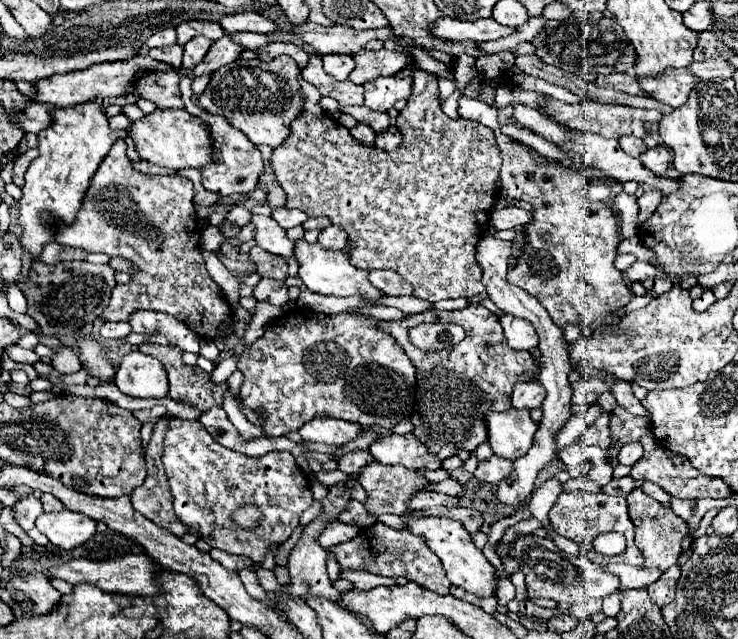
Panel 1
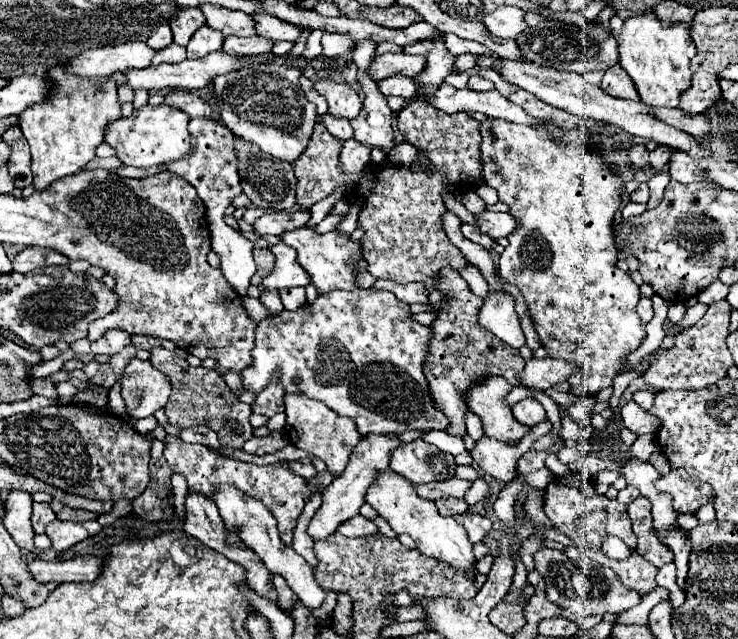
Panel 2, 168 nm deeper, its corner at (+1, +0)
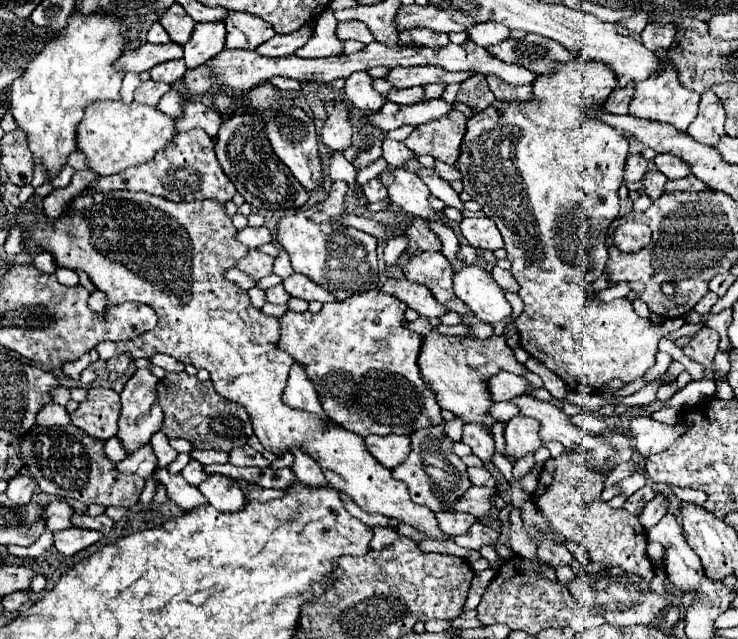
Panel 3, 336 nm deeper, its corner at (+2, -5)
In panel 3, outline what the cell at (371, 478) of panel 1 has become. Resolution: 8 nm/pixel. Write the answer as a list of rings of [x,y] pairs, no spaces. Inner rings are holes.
[[[472,487],[466,491],[466,497],[462,497],[462,501],[458,501],[458,505],[454,505],[456,511],[460,513],[470,513],[476,519],[488,515],[488,511],[492,509],[490,499],[496,495],[496,489],[490,487]]]

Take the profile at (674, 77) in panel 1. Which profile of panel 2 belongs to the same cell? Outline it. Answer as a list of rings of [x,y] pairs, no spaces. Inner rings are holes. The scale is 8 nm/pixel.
[[[695,72],[691,80],[691,88],[687,88],[679,96],[679,108],[689,114],[703,114],[709,106],[713,106],[721,96],[719,80],[709,72]]]

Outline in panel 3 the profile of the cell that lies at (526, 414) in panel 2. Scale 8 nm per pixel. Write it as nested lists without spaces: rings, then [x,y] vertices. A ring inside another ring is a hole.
[[[512,417],[506,427],[506,453],[510,459],[518,461],[528,453],[536,453],[542,445],[538,437],[538,421],[526,417]]]

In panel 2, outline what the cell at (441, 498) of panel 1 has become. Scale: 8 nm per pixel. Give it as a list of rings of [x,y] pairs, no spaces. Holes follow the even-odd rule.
[[[439,498],[439,500],[435,500],[435,506],[437,506],[439,514],[443,514],[443,516],[463,514],[469,508],[463,498]]]

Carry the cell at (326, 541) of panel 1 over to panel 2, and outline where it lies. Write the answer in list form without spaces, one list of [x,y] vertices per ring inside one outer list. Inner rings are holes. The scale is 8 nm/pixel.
[[[357,514],[355,518],[345,520],[343,524],[339,524],[337,532],[343,534],[343,536],[353,536],[353,538],[357,538],[357,536],[373,536],[373,534],[377,534],[377,526],[371,520]]]

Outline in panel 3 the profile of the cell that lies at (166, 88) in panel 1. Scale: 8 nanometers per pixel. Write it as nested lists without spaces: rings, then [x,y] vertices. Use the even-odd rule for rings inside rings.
[[[186,101],[184,105],[184,119],[176,121],[176,131],[190,131],[190,129],[202,129],[206,131],[208,137],[216,137],[218,129],[220,129],[222,117],[218,117],[218,113],[210,107],[206,107],[200,101]]]

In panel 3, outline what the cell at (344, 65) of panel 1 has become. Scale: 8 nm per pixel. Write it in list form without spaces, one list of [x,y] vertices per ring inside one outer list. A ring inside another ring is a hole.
[[[362,71],[362,73],[352,73],[348,79],[346,79],[346,97],[348,101],[356,107],[356,109],[362,109],[362,111],[378,111],[382,109],[382,105],[386,103],[386,99],[374,91],[372,87],[372,77]]]

